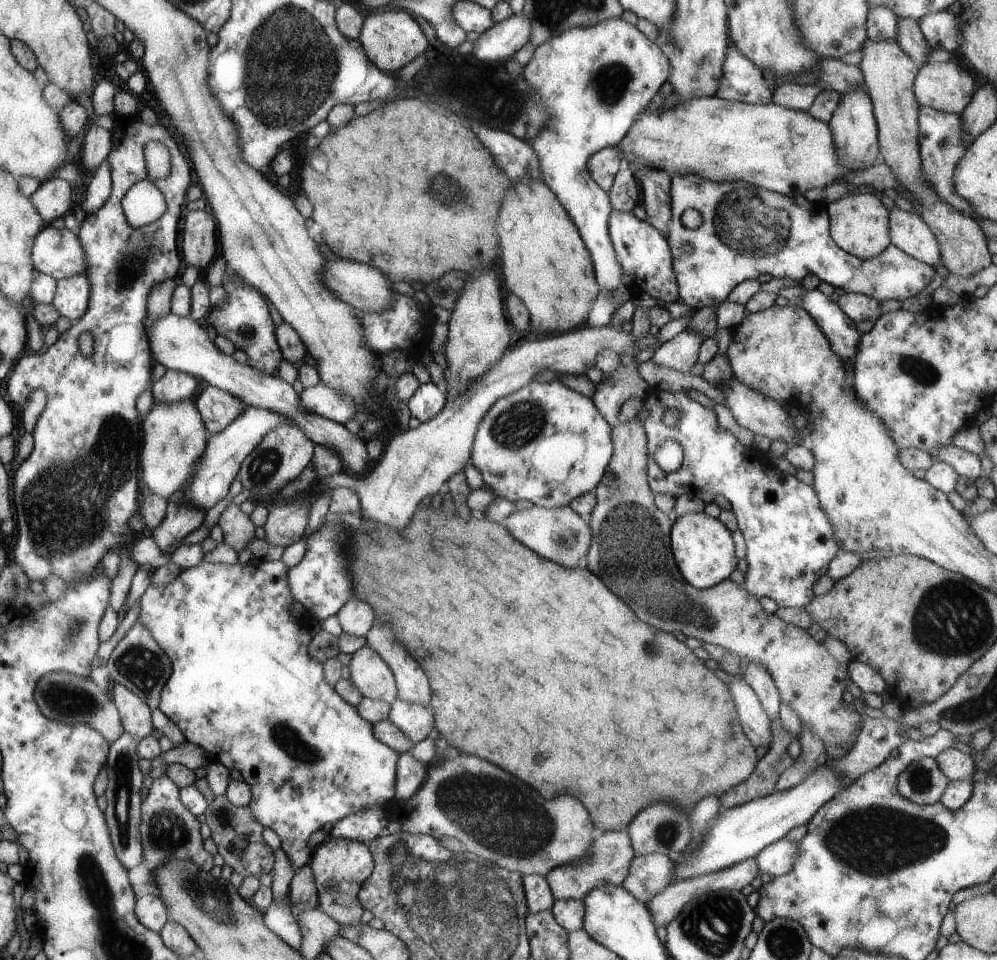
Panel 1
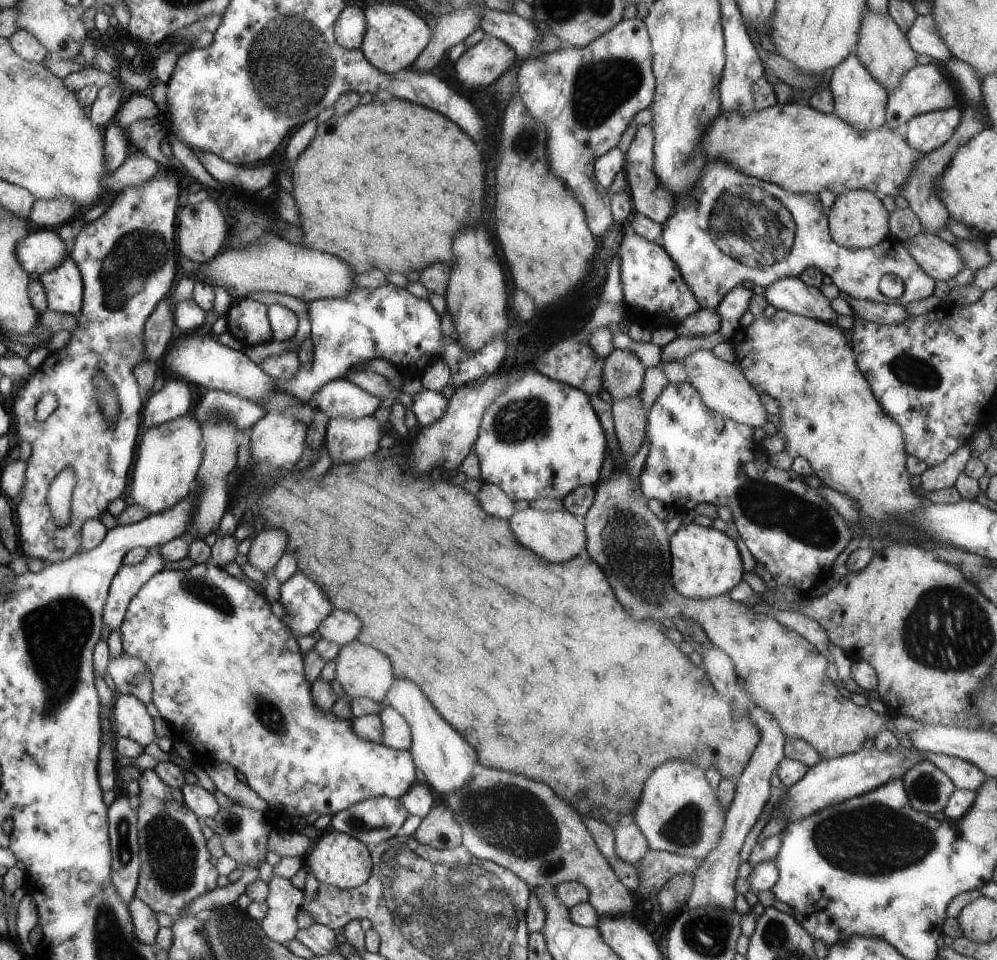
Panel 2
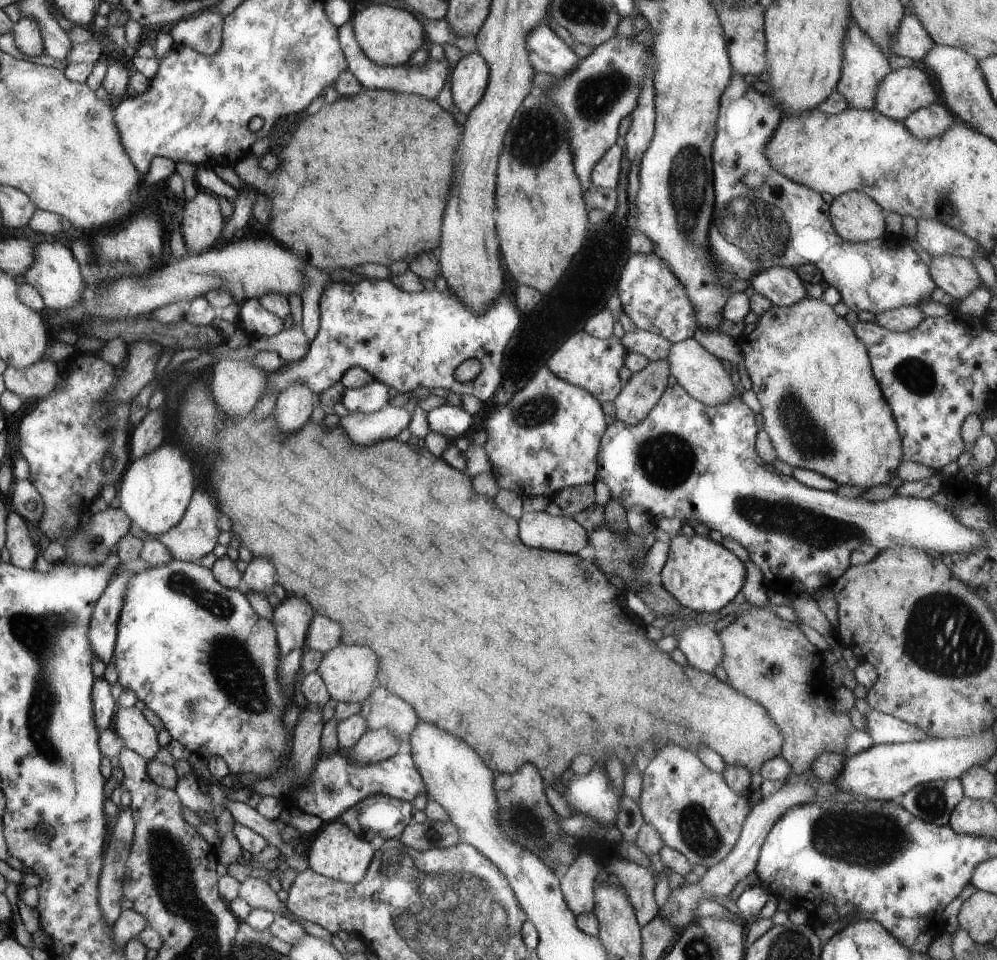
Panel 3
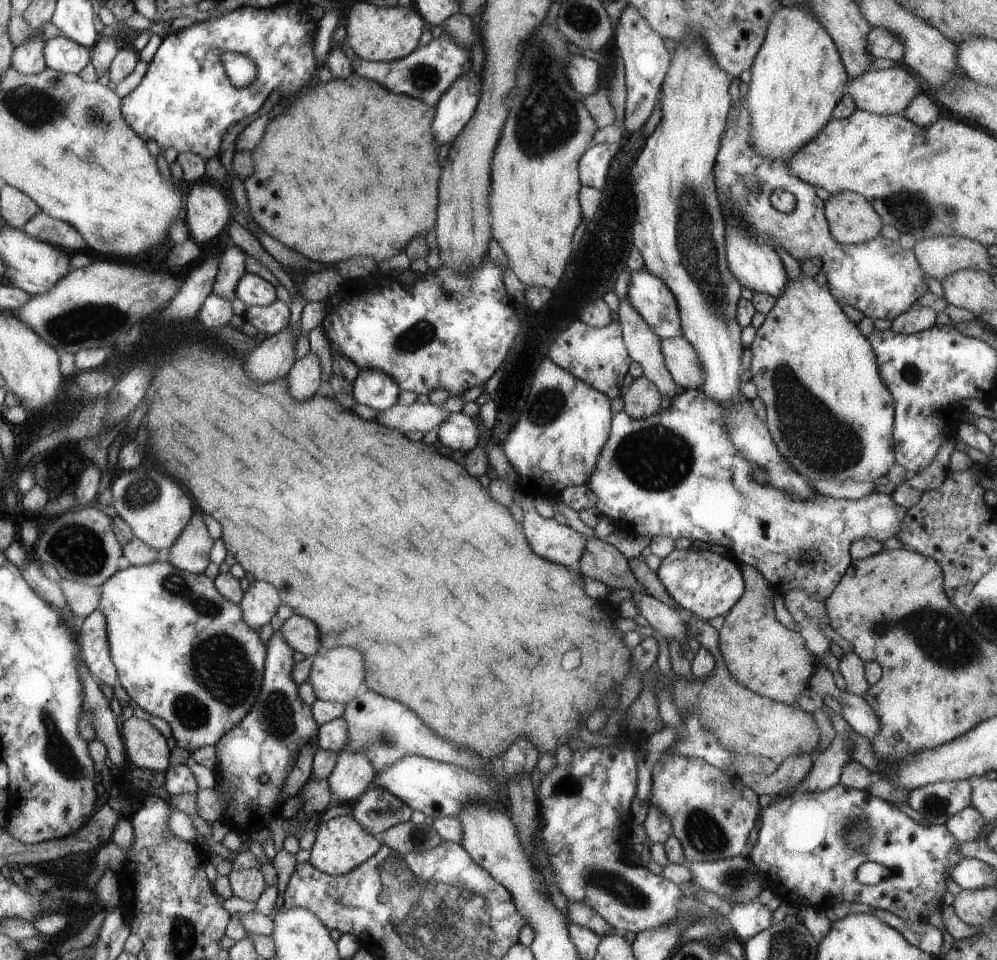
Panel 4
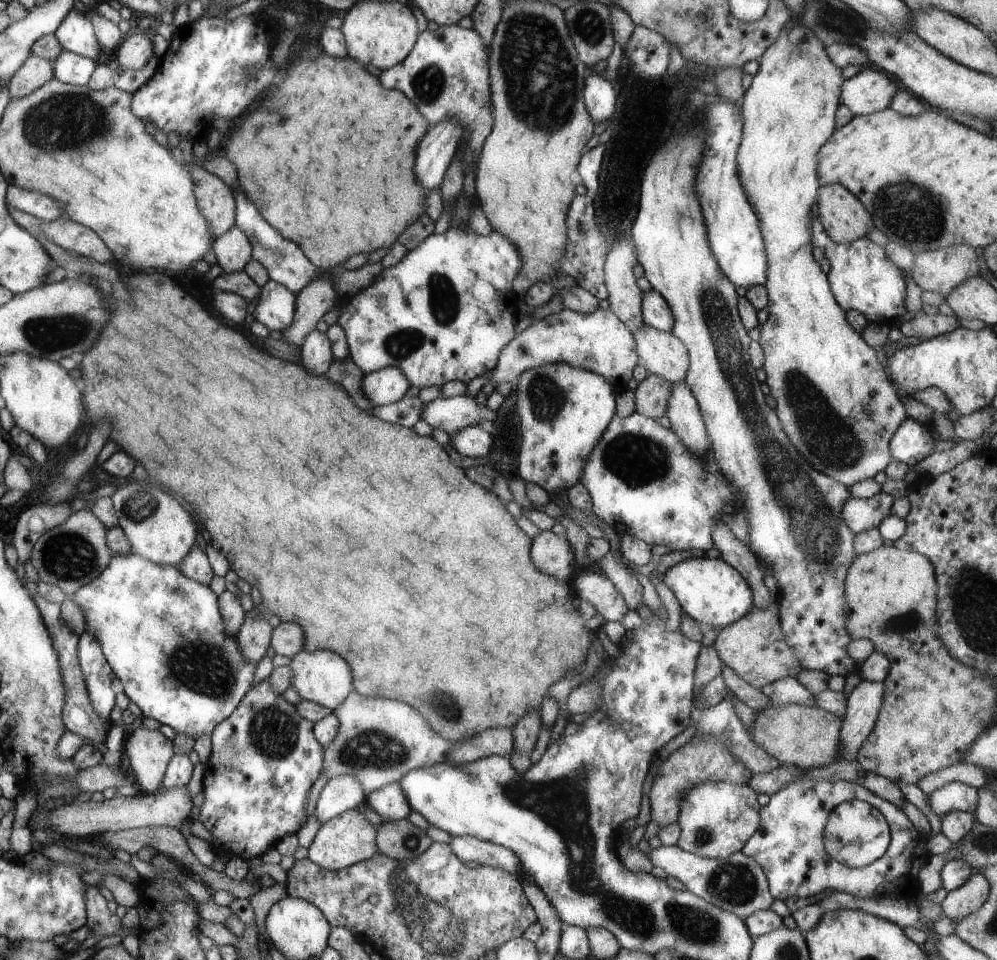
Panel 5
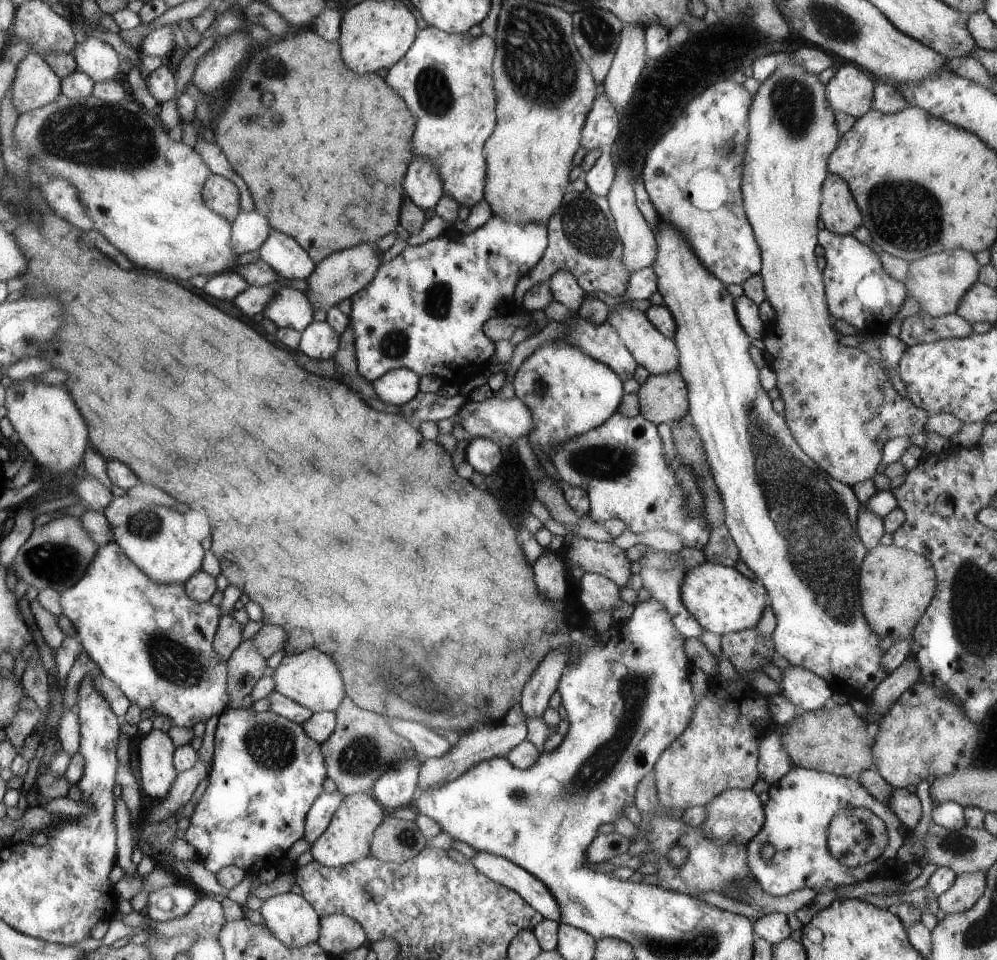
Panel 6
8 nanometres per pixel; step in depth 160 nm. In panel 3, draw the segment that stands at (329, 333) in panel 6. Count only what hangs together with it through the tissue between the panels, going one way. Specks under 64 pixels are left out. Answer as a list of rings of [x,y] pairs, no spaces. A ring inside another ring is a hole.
[[[300,383],[293,384],[284,389],[276,400],[276,410],[274,416],[278,416],[278,420],[282,420],[282,432],[284,434],[292,434],[296,430],[300,430],[314,408],[314,393],[308,385]]]

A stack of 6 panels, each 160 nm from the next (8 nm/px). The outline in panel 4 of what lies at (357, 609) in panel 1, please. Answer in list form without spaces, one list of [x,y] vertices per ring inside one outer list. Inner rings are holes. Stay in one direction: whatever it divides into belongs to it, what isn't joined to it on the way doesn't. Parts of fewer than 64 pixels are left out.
[[[294,613],[279,629],[296,652],[313,657],[321,648],[318,626],[306,616]]]

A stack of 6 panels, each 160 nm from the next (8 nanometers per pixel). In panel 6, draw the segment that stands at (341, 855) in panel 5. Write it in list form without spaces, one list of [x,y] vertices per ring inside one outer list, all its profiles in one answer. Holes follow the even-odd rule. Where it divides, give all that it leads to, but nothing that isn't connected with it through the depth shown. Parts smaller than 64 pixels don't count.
[[[372,794],[347,796],[328,828],[310,845],[313,860],[330,867],[344,867],[348,863],[371,856],[373,836],[381,826],[382,818],[382,804],[372,798]]]

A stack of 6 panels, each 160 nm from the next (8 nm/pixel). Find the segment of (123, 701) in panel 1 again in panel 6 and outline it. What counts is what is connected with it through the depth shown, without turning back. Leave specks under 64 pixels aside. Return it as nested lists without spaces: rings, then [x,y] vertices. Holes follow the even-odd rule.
[[[153,728],[138,744],[140,790],[154,800],[165,799],[177,780],[174,750],[172,738],[160,729]]]

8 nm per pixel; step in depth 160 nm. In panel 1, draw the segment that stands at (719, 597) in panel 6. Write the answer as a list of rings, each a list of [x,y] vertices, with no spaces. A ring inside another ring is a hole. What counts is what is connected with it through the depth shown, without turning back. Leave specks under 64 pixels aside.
[[[704,512],[700,514],[684,514],[684,516],[673,517],[670,534],[671,550],[677,568],[687,584],[698,589],[706,590],[714,588],[730,578],[730,575],[738,569],[739,557],[735,541],[726,526],[719,518],[707,516]]]

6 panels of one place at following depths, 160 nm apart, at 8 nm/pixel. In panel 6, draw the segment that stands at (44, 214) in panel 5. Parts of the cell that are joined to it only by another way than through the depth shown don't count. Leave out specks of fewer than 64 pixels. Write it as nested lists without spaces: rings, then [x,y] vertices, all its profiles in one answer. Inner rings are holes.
[[[58,178],[54,182],[42,184],[39,192],[60,218],[82,230],[92,228],[92,222],[84,216],[84,208],[79,201],[79,190],[73,183]]]

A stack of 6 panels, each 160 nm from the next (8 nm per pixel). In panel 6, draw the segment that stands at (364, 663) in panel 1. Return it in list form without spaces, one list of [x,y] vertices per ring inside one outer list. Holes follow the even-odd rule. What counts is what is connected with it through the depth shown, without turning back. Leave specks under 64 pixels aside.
[[[308,649],[297,655],[284,654],[273,678],[276,691],[309,708],[314,713],[336,712],[346,696],[344,677],[341,675],[337,661],[318,649]]]

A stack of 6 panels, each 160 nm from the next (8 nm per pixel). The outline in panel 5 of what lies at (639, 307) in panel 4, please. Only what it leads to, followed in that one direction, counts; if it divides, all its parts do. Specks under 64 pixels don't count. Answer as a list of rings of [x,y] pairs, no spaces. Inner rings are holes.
[[[654,289],[642,293],[641,313],[643,324],[662,332],[671,332],[674,315],[666,299]]]

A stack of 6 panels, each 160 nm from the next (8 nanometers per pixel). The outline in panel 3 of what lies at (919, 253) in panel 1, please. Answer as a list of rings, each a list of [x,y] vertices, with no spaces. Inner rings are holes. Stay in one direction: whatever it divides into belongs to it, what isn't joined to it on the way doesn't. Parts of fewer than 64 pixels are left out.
[[[954,255],[932,257],[929,275],[938,288],[952,296],[953,302],[970,296],[972,291],[977,291],[981,287],[981,278],[974,263],[964,257]]]

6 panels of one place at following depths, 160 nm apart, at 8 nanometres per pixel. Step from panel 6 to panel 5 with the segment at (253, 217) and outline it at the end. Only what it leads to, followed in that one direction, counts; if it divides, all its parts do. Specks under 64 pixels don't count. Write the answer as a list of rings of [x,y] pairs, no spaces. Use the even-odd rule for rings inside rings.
[[[231,228],[225,235],[218,237],[212,248],[217,263],[224,272],[235,273],[244,269],[253,257],[253,245],[244,230]]]

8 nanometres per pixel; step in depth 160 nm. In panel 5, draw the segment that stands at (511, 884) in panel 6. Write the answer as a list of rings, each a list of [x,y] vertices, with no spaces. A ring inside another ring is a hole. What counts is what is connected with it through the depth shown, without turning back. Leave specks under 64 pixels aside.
[[[450,835],[450,848],[454,849],[462,860],[474,860],[478,865],[498,867],[511,872],[521,882],[524,868],[519,858],[507,848],[493,842],[480,840],[477,836]]]

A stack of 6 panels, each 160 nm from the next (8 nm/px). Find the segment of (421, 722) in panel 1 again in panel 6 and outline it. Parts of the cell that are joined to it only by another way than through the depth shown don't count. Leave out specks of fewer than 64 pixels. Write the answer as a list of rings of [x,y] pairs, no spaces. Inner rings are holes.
[[[338,790],[323,792],[313,803],[305,820],[305,837],[310,845],[328,828],[346,797]]]

